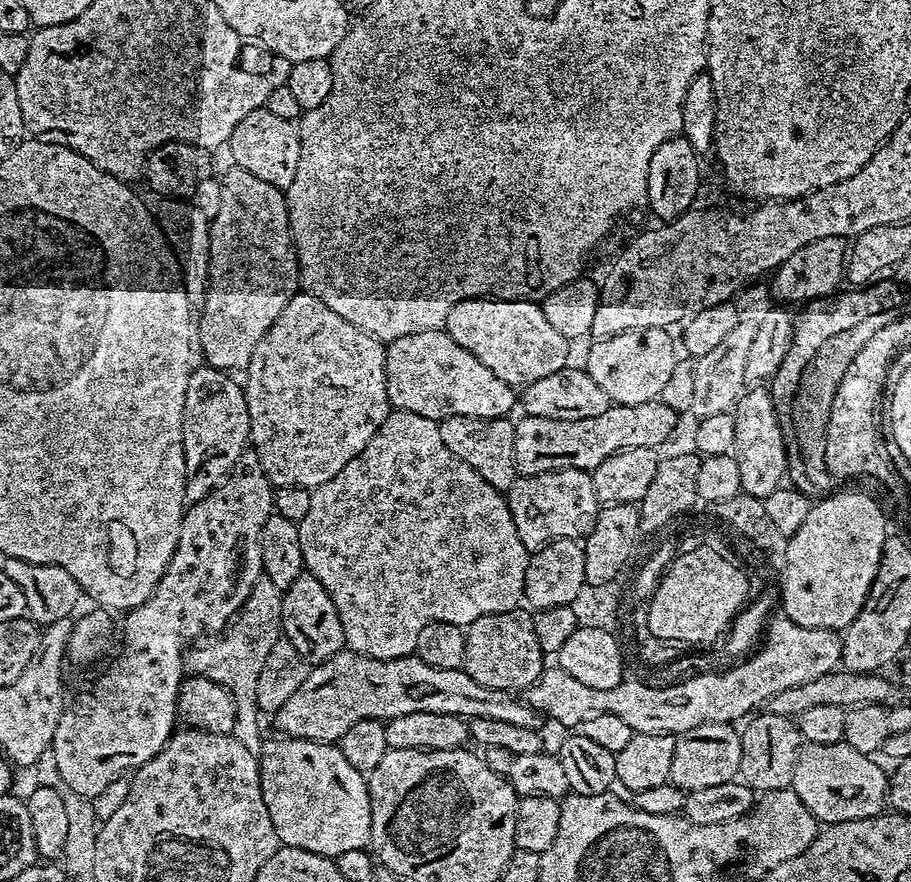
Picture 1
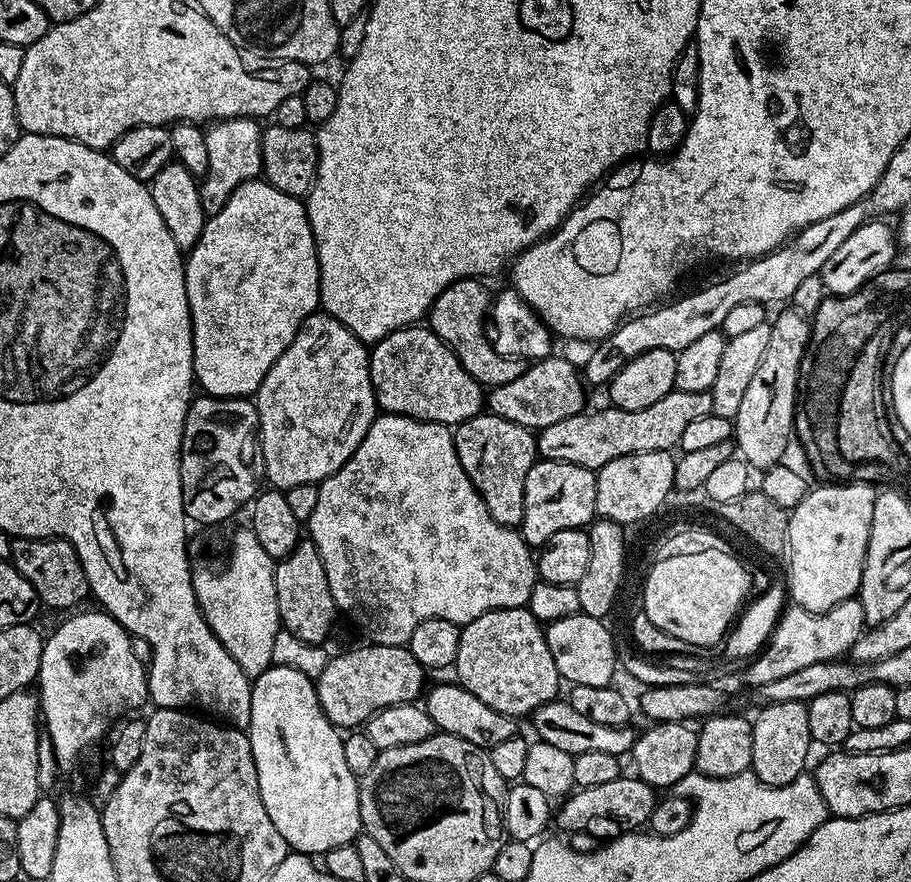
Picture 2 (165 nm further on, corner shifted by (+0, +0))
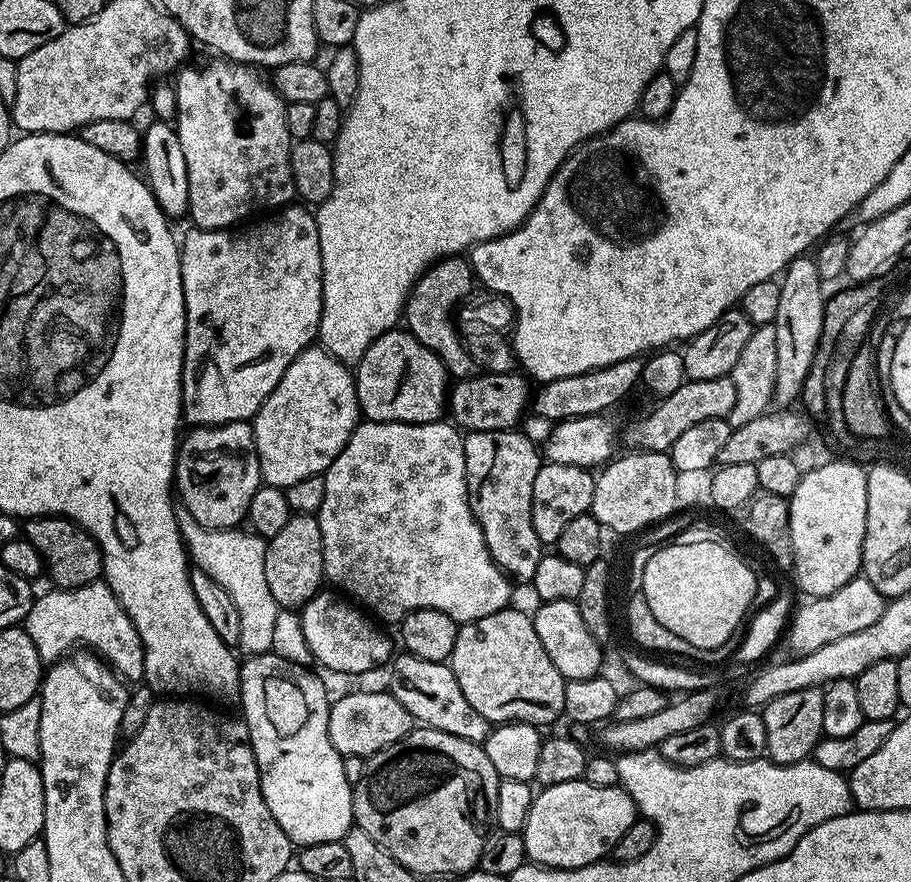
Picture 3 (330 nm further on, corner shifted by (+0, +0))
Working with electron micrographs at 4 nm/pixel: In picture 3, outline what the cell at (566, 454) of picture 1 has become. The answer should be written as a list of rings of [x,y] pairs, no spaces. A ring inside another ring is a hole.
[[[730,378],[722,380],[688,380],[674,394],[659,401],[641,420],[632,420],[622,428],[622,444],[625,449],[641,452],[668,452],[678,442],[678,437],[697,422],[710,418],[725,419],[734,406],[734,384]]]

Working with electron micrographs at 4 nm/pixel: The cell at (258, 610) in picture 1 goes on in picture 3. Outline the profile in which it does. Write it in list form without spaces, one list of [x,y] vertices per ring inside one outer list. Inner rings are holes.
[[[175,501],[172,509],[175,514],[175,522],[180,530],[180,536],[183,538],[189,559],[195,567],[203,570],[210,575],[220,586],[225,587],[226,592],[234,599],[235,609],[239,614],[239,634],[236,642],[240,644],[239,651],[245,655],[260,655],[264,652],[271,651],[275,619],[280,611],[278,604],[274,602],[274,596],[270,593],[270,586],[266,583],[265,574],[265,539],[257,536],[255,533],[240,528],[235,529],[212,529],[204,528],[190,513],[184,503]]]

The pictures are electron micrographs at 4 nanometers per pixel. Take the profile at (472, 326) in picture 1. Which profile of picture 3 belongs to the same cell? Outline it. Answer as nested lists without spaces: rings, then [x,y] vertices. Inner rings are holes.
[[[463,255],[445,256],[418,277],[402,313],[402,324],[406,331],[418,338],[418,342],[422,342],[426,350],[438,354],[452,378],[467,378],[477,371],[477,366],[464,345],[461,329],[458,324],[456,328],[452,321],[452,311],[459,306],[460,300],[471,294],[472,284],[474,285],[474,273],[471,263]]]

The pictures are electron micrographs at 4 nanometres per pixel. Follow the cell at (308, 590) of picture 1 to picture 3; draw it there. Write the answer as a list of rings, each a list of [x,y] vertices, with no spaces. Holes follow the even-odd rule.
[[[293,514],[286,527],[274,534],[265,546],[266,583],[274,602],[284,610],[299,610],[310,598],[321,591],[325,583],[324,551],[322,550],[322,530],[315,515]]]

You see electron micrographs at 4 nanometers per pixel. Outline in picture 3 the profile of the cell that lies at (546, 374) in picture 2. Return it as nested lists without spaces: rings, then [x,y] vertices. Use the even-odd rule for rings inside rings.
[[[515,371],[494,374],[484,372],[460,378],[451,385],[446,405],[447,415],[455,427],[469,432],[507,432],[515,429],[516,424],[530,408],[529,381]]]

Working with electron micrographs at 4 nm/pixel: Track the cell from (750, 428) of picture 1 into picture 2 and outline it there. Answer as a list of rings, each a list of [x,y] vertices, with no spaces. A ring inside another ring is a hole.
[[[785,310],[777,321],[771,323],[770,343],[766,345],[766,354],[750,378],[750,386],[734,421],[734,444],[739,455],[753,469],[763,470],[781,463],[785,459],[784,451],[788,443],[794,440],[796,422],[796,383],[800,373],[800,363],[808,351],[810,324],[803,320],[796,310]]]

